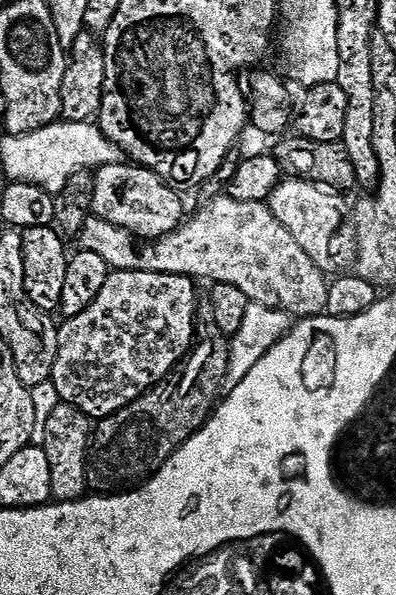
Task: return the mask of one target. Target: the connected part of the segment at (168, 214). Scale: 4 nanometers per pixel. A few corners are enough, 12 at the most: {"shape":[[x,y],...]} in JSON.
{"shape":[[133,162],[97,169],[93,215],[153,242],[184,223],[179,193]]}

